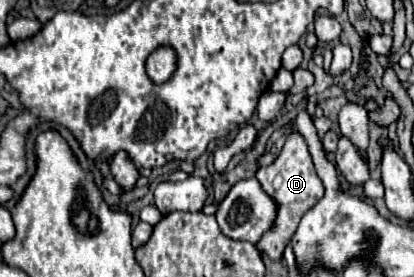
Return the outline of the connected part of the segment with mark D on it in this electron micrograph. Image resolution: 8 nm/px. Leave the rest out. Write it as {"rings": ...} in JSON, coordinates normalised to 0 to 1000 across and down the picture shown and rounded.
{"rings":[[[705,477],[681,534],[681,549],[671,556],[667,585],[657,599],[638,599],[623,614],[618,643],[628,650],[633,679],[671,729],[671,780],[662,801],[662,823],[647,830],[633,866],[623,874],[623,903],[647,917],[662,939],[681,931],[681,910],[691,895],[691,874],[705,859],[705,845],[720,823],[725,787],[783,708],[783,671],[778,650],[768,643],[768,628],[758,621],[758,592],[754,592],[754,563],[744,549],[739,505],[725,477]]]}

